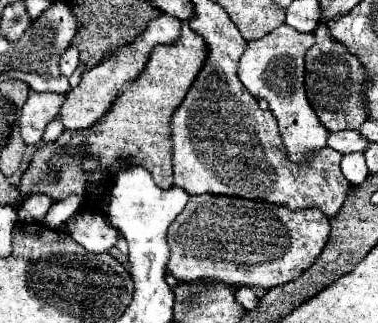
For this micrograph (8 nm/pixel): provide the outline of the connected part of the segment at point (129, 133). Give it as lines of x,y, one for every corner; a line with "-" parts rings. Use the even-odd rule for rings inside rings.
185,22
181,38
171,46
157,46
151,52
147,68
141,72
133,86
123,88
121,96
115,100
113,108
105,114
103,120
85,130
63,130
55,142
41,144
41,148
37,148
29,162
29,168
21,176
19,200
23,202
31,194
45,194
53,202
59,202
71,194
77,194
83,198
83,206
97,212
107,212
115,174
123,166
143,166
151,172
159,188
173,186
169,122
173,112
183,102
197,72
201,70
205,54
207,50
203,38
195,34
-
85,158
95,158
99,162
99,168
95,172
99,180
95,184
83,170

